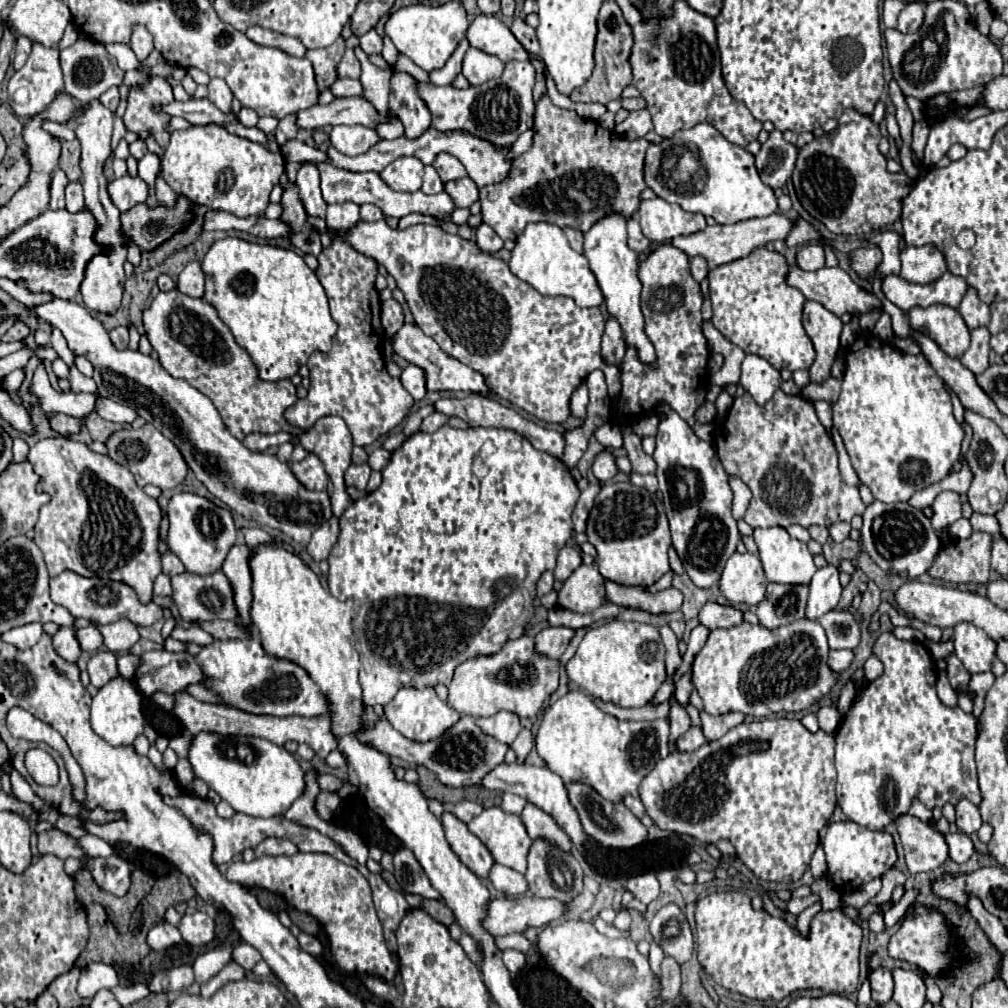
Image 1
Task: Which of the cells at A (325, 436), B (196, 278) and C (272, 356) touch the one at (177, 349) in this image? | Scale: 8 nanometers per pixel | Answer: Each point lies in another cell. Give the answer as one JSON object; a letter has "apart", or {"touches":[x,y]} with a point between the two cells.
{"A":{"touches":[300,435]},"B":{"touches":[188,295]},"C":{"touches":[241,345]}}

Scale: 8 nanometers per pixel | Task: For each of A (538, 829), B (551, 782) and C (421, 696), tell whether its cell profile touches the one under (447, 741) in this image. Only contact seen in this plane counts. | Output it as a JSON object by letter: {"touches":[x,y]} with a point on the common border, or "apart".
{"A":"apart","B":{"touches":[489,771]},"C":{"touches":[413,739]}}

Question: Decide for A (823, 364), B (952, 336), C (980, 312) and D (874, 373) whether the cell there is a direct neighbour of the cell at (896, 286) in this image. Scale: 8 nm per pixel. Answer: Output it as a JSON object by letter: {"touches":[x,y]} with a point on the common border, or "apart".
{"A":"apart","B":{"touches":[931,305]},"C":{"touches":[962,297]},"D":"apart"}

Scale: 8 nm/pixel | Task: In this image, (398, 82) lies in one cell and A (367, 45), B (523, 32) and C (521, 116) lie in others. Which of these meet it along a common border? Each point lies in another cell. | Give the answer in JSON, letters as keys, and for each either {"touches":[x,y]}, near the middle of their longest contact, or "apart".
{"A":"apart","B":"apart","C":{"touches":[425,103]}}

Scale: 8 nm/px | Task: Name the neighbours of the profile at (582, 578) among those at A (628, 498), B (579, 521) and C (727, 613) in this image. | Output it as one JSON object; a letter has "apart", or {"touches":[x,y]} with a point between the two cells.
{"A":{"touches":[600,571]},"B":"apart","C":"apart"}

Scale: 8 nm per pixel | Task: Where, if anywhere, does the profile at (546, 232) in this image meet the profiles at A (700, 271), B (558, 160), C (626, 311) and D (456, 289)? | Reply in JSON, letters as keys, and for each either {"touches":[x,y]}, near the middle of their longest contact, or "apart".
{"A":"apart","B":{"touches":[539,221]},"C":{"touches":[594,276]},"D":{"touches":[543,293]}}

